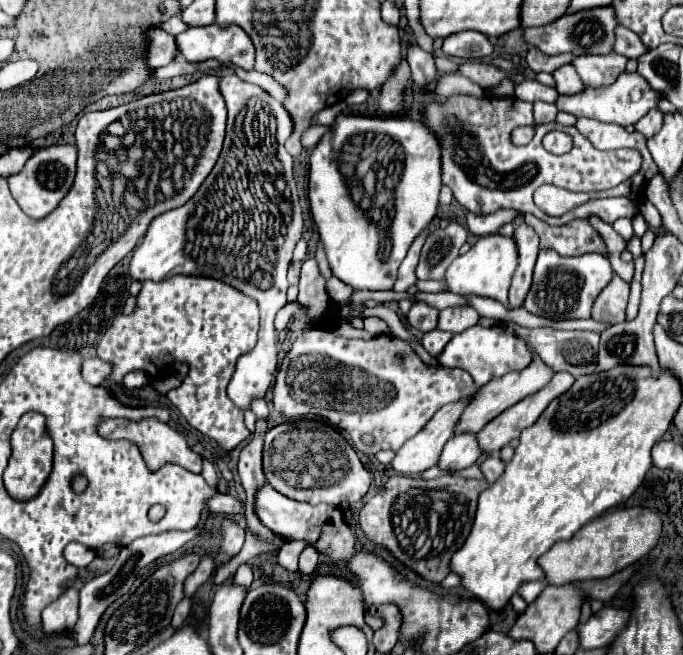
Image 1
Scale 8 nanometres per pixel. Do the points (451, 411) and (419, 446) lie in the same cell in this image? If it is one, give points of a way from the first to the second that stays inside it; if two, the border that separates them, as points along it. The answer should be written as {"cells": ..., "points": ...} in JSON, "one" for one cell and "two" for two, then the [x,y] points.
{"cells":"one","points":[[437,431]]}

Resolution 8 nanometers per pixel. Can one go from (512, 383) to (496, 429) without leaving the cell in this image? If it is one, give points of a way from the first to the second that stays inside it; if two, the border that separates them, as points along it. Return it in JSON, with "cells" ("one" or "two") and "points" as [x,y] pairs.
{"cells":"two","points":[[477,434],[493,418],[505,412],[507,408],[511,408],[511,406],[520,402],[523,398],[542,390],[556,373]]}

